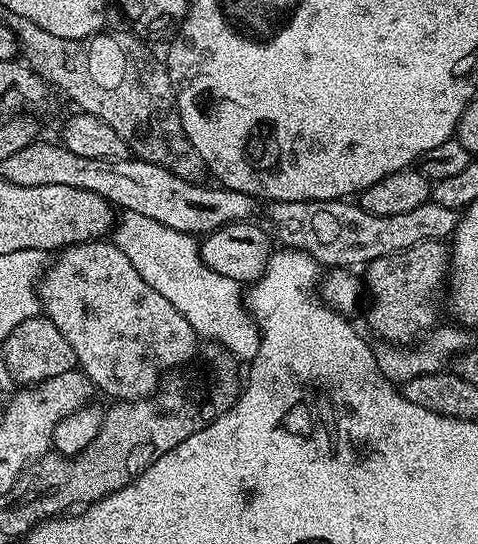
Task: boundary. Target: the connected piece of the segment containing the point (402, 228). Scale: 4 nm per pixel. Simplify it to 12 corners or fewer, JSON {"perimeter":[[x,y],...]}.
{"perimeter":[[350,199],[276,201],[269,228],[322,267],[365,267],[453,234],[431,201],[372,215]]}

